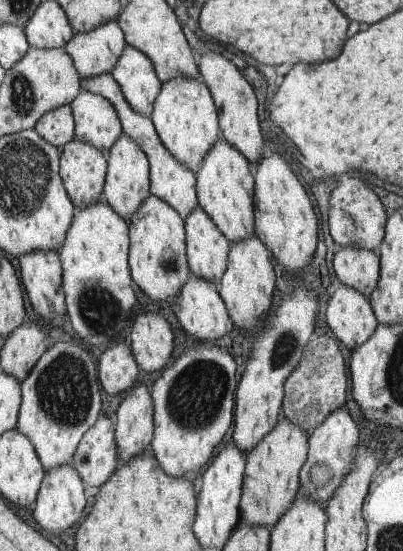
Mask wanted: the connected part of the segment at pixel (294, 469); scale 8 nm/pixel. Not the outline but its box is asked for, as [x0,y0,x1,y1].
[241,418,308,528]

